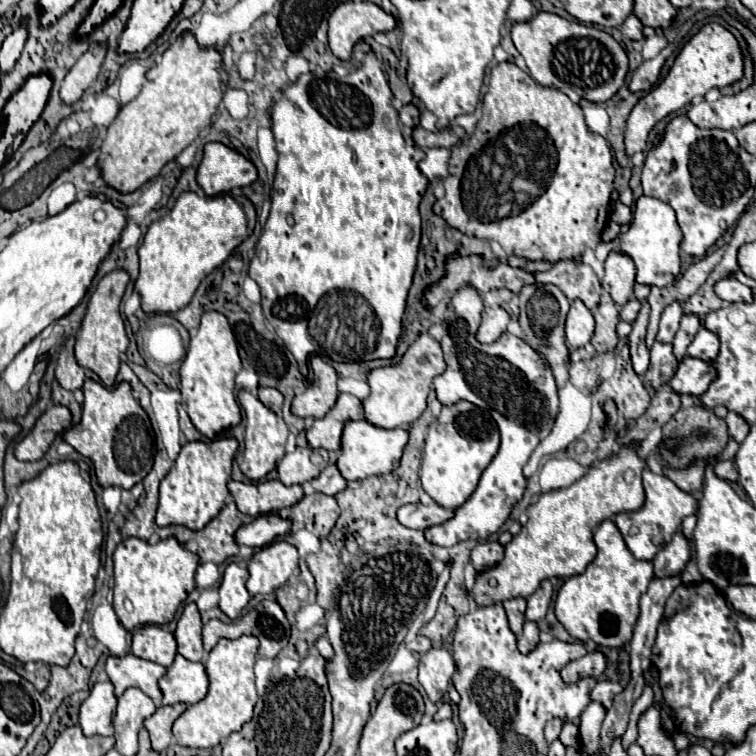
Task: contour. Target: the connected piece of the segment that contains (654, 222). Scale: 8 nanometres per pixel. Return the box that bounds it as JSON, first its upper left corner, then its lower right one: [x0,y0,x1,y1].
[601,195,682,287]

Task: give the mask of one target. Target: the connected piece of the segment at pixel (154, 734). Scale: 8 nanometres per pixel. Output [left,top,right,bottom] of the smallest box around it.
[144,703,186,751]

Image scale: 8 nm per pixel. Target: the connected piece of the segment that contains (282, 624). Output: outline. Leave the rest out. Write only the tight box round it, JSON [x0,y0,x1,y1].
[204,601,290,659]

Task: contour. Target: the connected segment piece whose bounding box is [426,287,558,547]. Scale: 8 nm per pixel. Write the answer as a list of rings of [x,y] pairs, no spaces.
[[[472,287],[460,289],[452,295],[442,317],[446,335],[440,341],[448,367],[434,379],[434,391],[442,405],[452,405],[464,399],[486,409],[500,429],[502,443],[492,463],[484,469],[476,491],[460,509],[456,509],[454,519],[440,527],[426,529],[426,539],[442,547],[452,547],[464,539],[486,539],[502,527],[512,505],[520,501],[526,489],[522,467],[536,445],[552,429],[552,419],[556,419],[558,411],[558,389],[542,355],[536,355],[536,351],[532,351],[522,339],[516,339],[516,343],[500,343],[500,349],[494,349],[494,345],[482,345],[476,339],[482,309],[482,297]]]

